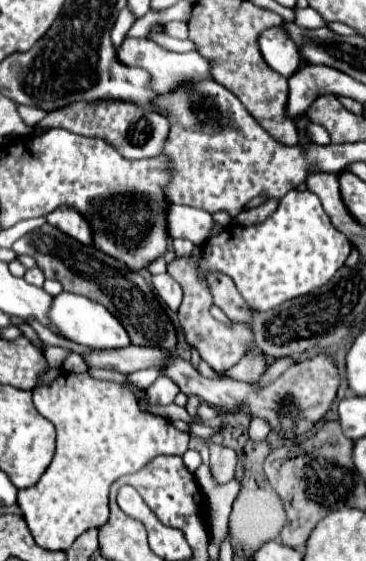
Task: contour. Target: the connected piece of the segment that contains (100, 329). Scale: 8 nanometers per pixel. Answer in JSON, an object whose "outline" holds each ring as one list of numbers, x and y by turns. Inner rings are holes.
{"outline":[[66,291,56,295,48,309,48,321,54,329,58,329,58,333,64,339,78,345,92,347,92,349,118,349,118,347,126,347,130,343,128,333,120,325,120,321,106,307,102,307,96,301,90,301,82,295,74,295,74,293,66,293]]}

